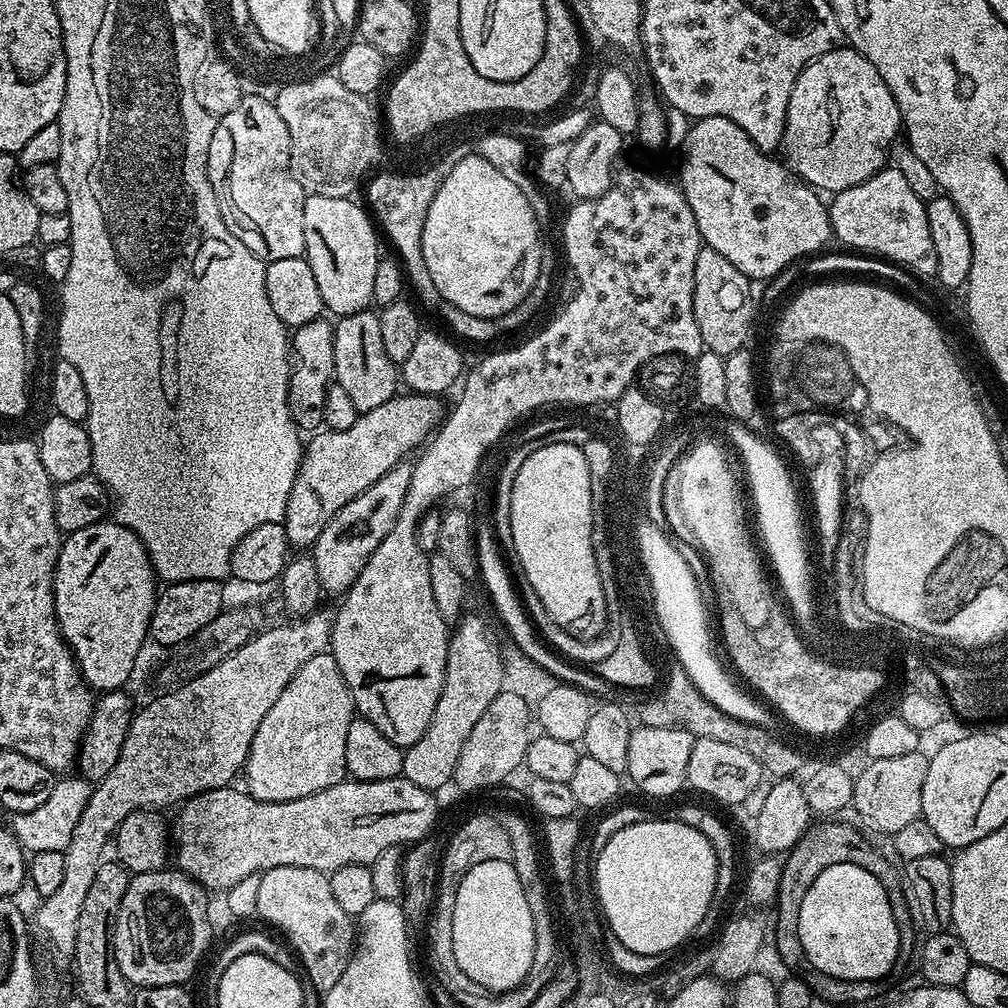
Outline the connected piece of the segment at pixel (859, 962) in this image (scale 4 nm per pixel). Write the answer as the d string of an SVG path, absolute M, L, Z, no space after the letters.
M852 864L830 866L814 879L799 911L798 935L816 971L836 979L883 981L900 955L898 927L882 882Z

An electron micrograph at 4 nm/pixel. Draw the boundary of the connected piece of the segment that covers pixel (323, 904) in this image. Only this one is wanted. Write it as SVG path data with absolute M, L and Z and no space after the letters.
M278 866L263 873L256 885L254 908L258 916L260 912L262 919L269 920L278 931L284 932L283 939L290 945L299 963L304 963L304 968L308 971L307 983L312 983L317 988L317 993L328 992L330 986L334 986L334 982L342 978L342 970L346 970L348 959L354 951L354 920L346 914L346 910L338 907L334 890L330 890L330 879L325 873L302 866Z

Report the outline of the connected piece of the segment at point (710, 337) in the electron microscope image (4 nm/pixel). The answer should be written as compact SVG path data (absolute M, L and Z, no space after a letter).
M701 247L698 262L694 262L694 318L707 351L725 357L745 347L756 316L752 309L752 288L753 281L734 262L722 258L718 250Z

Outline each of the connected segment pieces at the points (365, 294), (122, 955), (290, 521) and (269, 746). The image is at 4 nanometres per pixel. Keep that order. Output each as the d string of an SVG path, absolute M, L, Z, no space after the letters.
M313 195L304 201L304 256L310 270L314 270L325 309L329 313L332 311L336 318L363 312L373 303L374 270L378 270L382 258L376 245L378 232L373 217L367 212L368 217L354 201L346 196L326 198Z
M168 871L135 873L129 879L126 895L116 915L116 927L112 930L112 954L124 979L132 986L149 988L188 982L212 940L212 924L208 921L209 893L185 872Z
M397 394L382 402L382 406L374 406L374 410L359 413L348 430L317 431L313 435L317 436L303 445L300 468L286 502L283 526L289 545L296 550L311 549L318 534L322 534L330 518L346 502L358 498L382 474L408 458L412 451L415 453L440 427L446 415L446 408L440 402L440 396Z
M331 651L320 652L278 694L270 714L262 718L242 769L243 787L262 802L297 800L345 779L346 730L354 718L352 695Z

